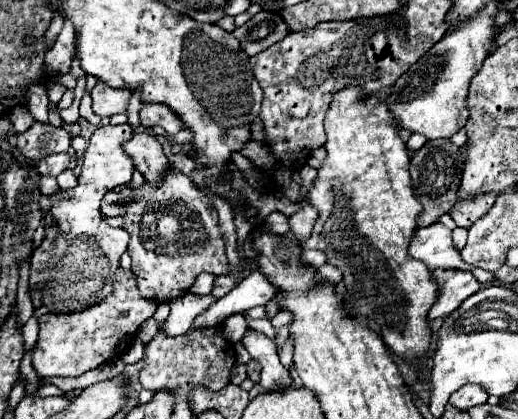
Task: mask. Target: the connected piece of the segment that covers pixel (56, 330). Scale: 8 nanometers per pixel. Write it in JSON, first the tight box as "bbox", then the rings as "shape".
{"bbox":[33,267,157,377],"shape":[[[119,267],[113,275],[113,293],[97,305],[75,313],[47,313],[39,317],[39,339],[33,351],[33,367],[39,377],[79,377],[97,369],[109,359],[119,357],[133,343],[143,321],[155,313],[157,305],[141,297],[131,269]]]}

